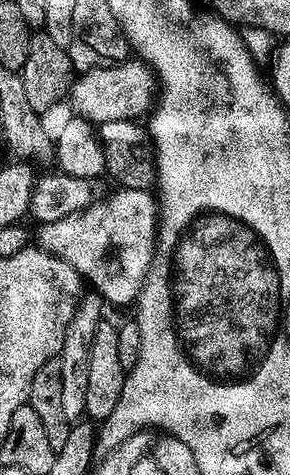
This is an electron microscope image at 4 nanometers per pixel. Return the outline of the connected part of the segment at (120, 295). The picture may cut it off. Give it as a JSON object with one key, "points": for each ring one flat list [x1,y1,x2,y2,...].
{"points":[[119,188,112,196,98,200,88,204,80,212,74,212,65,218,57,218,57,222,39,224,38,247,51,256,61,258,61,262,69,262,69,266,73,266,73,270,79,273,86,283,88,280,91,283,90,287,98,292,108,305,134,305,147,273,147,267,151,264,151,255,155,252,156,199,146,188]]}

